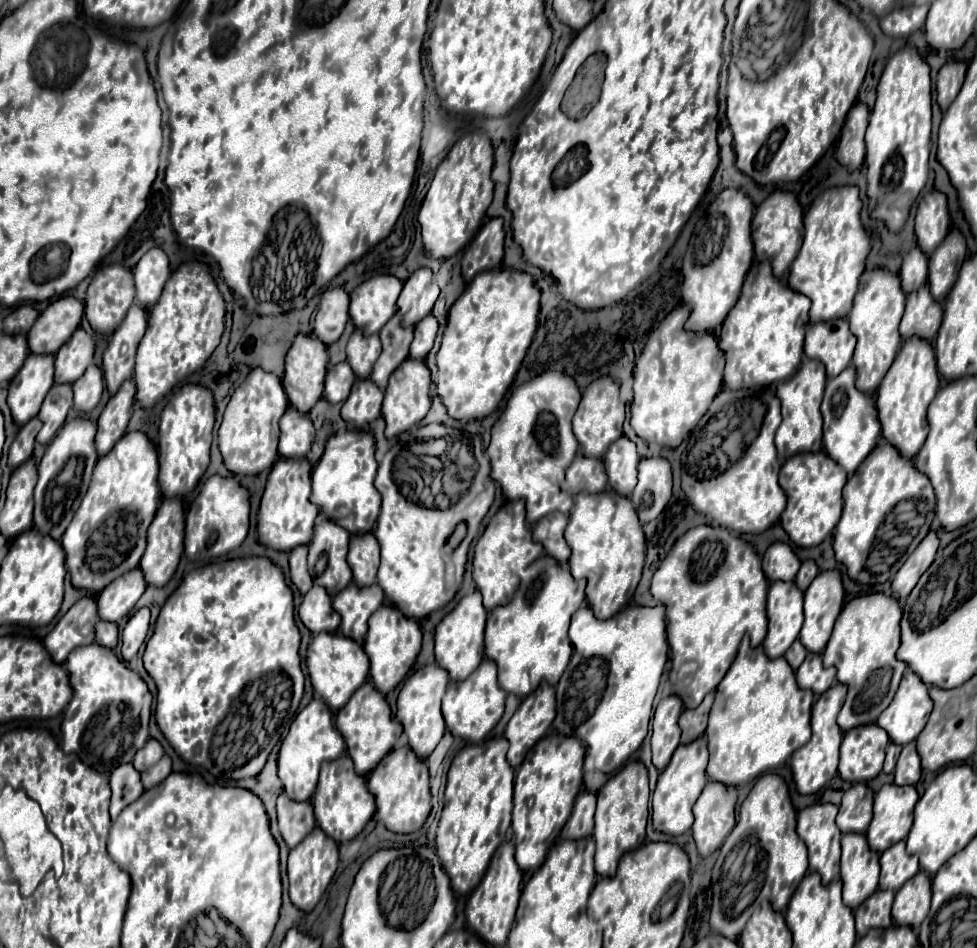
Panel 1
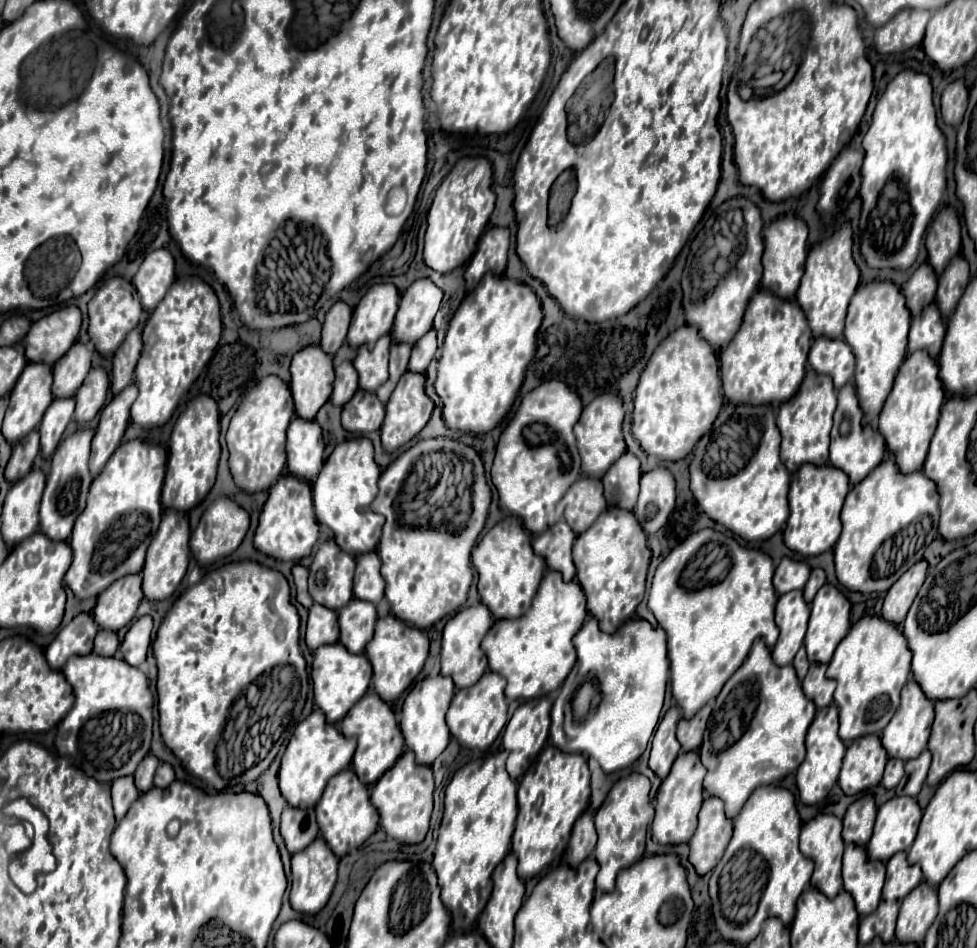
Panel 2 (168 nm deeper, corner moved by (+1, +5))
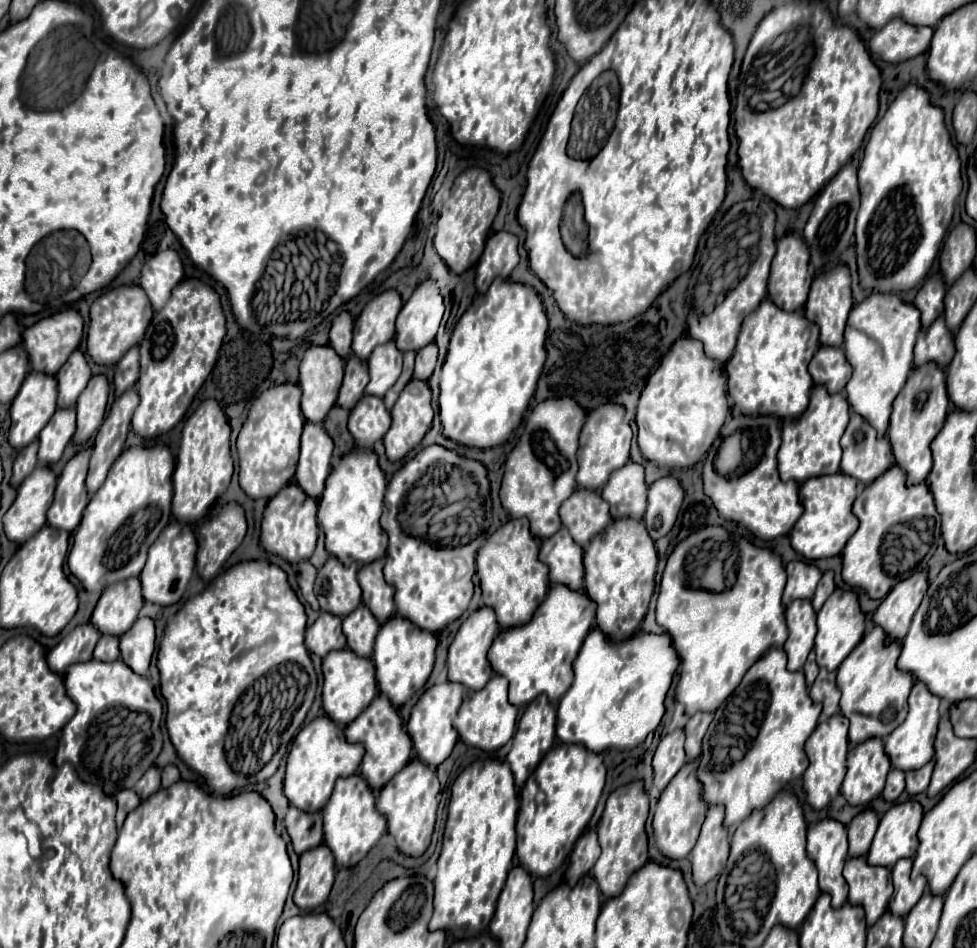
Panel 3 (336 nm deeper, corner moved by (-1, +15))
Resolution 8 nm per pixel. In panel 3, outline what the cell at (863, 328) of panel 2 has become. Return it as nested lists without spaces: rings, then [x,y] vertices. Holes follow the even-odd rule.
[[[870,295],[850,311],[844,339],[846,361],[852,367],[852,377],[846,385],[846,399],[854,413],[864,417],[880,437],[888,431],[892,401],[906,385],[914,361],[914,343],[920,331],[920,311],[898,299],[898,295]]]

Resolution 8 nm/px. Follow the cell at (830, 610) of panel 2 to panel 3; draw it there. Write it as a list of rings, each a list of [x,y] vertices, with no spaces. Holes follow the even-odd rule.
[[[836,589],[818,613],[818,635],[816,635],[816,663],[828,671],[836,671],[840,663],[852,653],[866,633],[866,617],[858,605],[858,597],[852,591]]]

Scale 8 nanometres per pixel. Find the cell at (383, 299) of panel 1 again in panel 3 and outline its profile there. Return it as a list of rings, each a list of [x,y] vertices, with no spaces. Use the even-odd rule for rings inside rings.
[[[394,289],[374,297],[364,307],[360,317],[356,319],[354,341],[352,341],[352,351],[356,357],[360,357],[360,361],[368,361],[374,347],[394,339],[396,335],[394,323],[400,309],[402,309],[402,299]]]

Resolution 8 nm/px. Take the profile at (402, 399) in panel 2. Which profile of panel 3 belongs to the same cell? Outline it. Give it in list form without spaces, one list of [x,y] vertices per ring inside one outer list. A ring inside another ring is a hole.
[[[410,381],[392,409],[392,427],[384,437],[386,457],[394,463],[406,457],[416,445],[422,443],[432,425],[434,409],[430,405],[432,393],[428,383]]]

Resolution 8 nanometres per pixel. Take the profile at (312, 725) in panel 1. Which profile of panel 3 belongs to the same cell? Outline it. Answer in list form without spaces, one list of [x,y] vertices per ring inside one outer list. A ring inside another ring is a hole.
[[[318,717],[310,725],[306,725],[294,739],[286,765],[284,795],[298,809],[310,813],[320,811],[328,803],[336,779],[350,777],[352,773],[356,773],[362,757],[364,757],[364,749],[360,745],[348,743],[344,733],[338,729],[334,721],[330,721],[328,717]]]

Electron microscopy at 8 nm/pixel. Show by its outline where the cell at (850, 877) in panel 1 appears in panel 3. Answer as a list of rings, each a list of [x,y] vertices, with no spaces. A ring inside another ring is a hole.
[[[856,857],[846,861],[844,879],[850,887],[848,903],[860,905],[866,911],[868,927],[872,927],[886,913],[894,891],[890,869],[868,865],[864,857]]]

